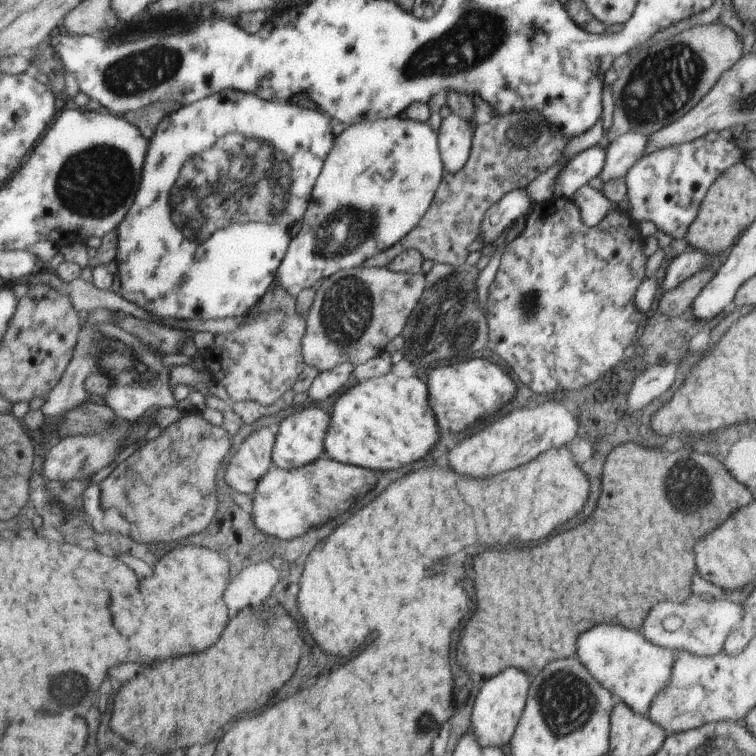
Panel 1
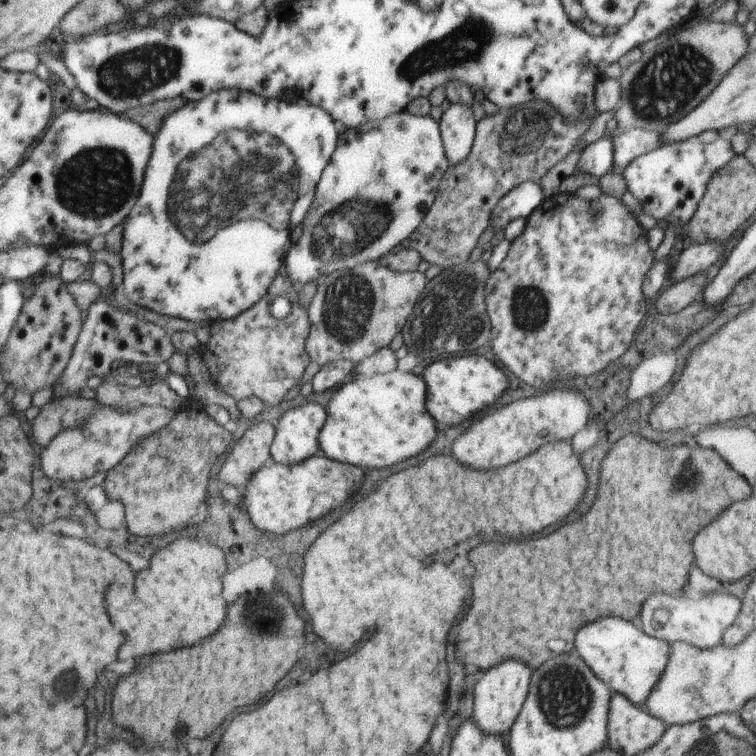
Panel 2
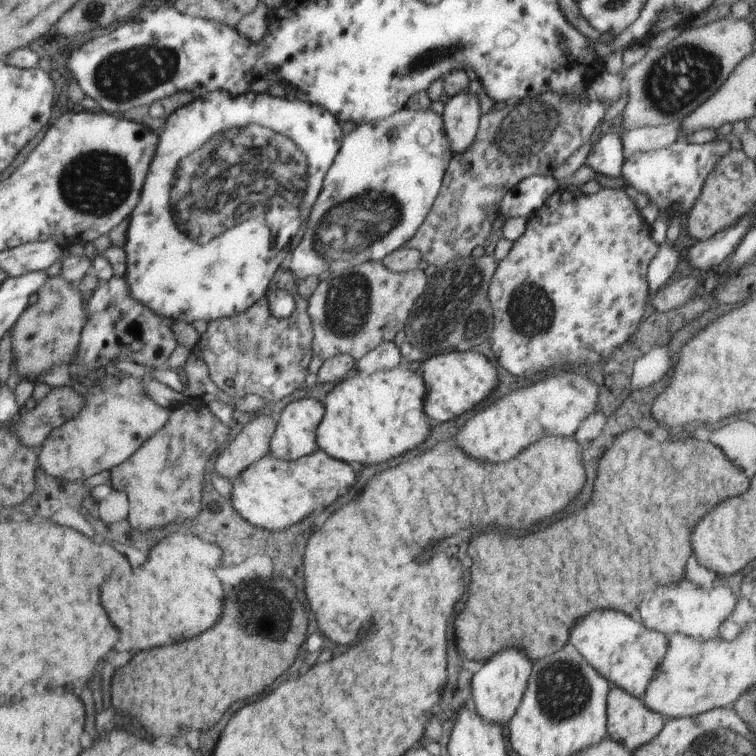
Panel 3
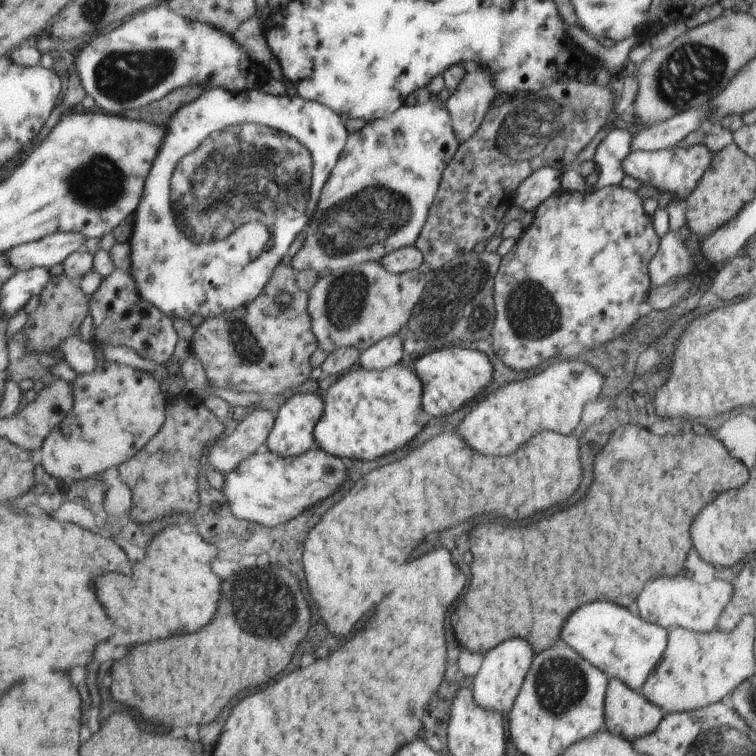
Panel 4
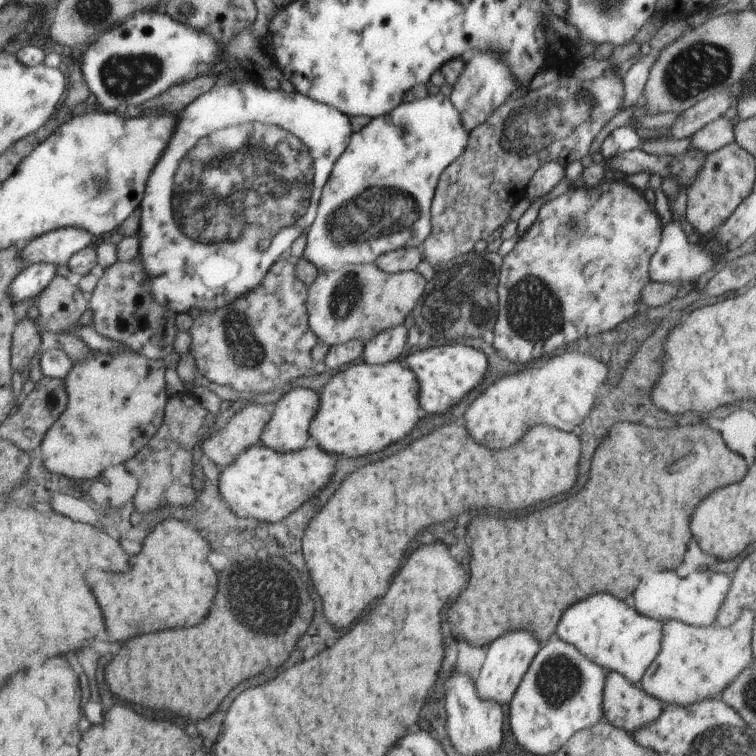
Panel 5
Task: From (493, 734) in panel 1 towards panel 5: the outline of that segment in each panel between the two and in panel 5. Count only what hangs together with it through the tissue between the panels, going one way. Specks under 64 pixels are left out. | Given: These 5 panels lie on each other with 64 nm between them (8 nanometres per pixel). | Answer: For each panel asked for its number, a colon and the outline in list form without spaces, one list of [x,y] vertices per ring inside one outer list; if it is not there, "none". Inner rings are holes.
2: [[[507,660],[483,674],[477,674],[477,684],[475,684],[475,700],[473,700],[473,712],[471,720],[479,726],[479,730],[485,736],[507,736],[511,726],[515,724],[523,702],[529,694],[529,684],[531,684],[531,668],[525,666],[523,662]]]
3: [[[505,648],[501,652],[497,652],[495,656],[491,656],[491,660],[487,660],[477,674],[473,674],[471,680],[471,708],[473,712],[483,718],[487,724],[497,724],[501,728],[505,728],[513,714],[517,712],[521,698],[527,690],[527,682],[529,676],[533,672],[533,662],[525,658],[525,654],[521,654],[515,648]]]
4: [[[505,640],[503,644],[489,650],[483,656],[483,662],[481,662],[481,668],[479,668],[477,676],[469,684],[473,688],[475,704],[479,708],[483,708],[485,712],[507,716],[511,712],[513,704],[515,704],[515,698],[519,694],[519,688],[523,686],[523,680],[525,680],[527,672],[531,670],[533,658],[535,656],[533,656],[529,644],[525,644],[523,640]]]
5: [[[509,632],[509,634],[499,636],[493,644],[489,644],[487,652],[485,652],[485,660],[481,664],[481,670],[479,670],[477,678],[473,678],[479,698],[499,704],[499,706],[509,704],[515,690],[519,688],[525,672],[529,670],[533,658],[537,656],[539,648],[541,646],[537,644],[537,640],[525,632]]]

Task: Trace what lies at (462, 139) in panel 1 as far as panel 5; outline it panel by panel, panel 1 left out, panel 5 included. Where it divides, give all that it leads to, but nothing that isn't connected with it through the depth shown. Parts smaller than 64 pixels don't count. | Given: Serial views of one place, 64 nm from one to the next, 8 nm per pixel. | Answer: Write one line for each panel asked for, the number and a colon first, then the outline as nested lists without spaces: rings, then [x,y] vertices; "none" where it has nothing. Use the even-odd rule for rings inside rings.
2: [[[459,104],[459,106],[449,106],[449,110],[441,116],[439,120],[441,126],[441,138],[443,138],[443,148],[447,162],[453,166],[459,166],[469,154],[473,130],[475,130],[475,120],[471,116],[471,106]]]
3: [[[469,88],[467,94],[453,96],[445,104],[441,116],[445,122],[445,132],[451,144],[451,152],[455,156],[463,156],[467,152],[467,146],[473,142],[473,136],[477,136],[475,134],[477,120],[481,120],[475,92]]]
4: [[[477,66],[475,72],[465,74],[457,90],[449,94],[445,108],[451,114],[451,126],[459,138],[459,146],[473,136],[477,128],[481,128],[481,118],[485,116],[485,110],[489,110],[489,102],[495,96],[497,88],[493,86],[489,70],[483,66]]]
5: [[[475,52],[471,56],[471,60],[465,64],[457,82],[453,84],[449,100],[455,106],[455,110],[459,112],[463,128],[471,134],[475,128],[479,128],[489,118],[489,114],[493,114],[505,100],[509,100],[509,92],[513,88],[515,88],[515,84],[511,82],[507,68],[493,54]]]

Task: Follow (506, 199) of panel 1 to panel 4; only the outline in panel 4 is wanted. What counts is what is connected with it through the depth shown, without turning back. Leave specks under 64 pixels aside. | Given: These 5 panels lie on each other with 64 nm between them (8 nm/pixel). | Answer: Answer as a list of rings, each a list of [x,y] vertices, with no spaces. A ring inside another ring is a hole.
[[[541,168],[535,174],[527,176],[523,184],[519,184],[519,194],[513,200],[513,206],[521,208],[523,214],[535,212],[537,206],[559,192],[561,172],[555,168]]]

